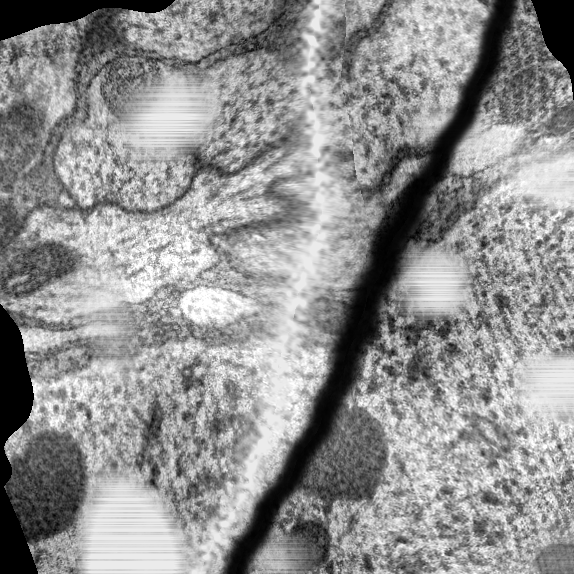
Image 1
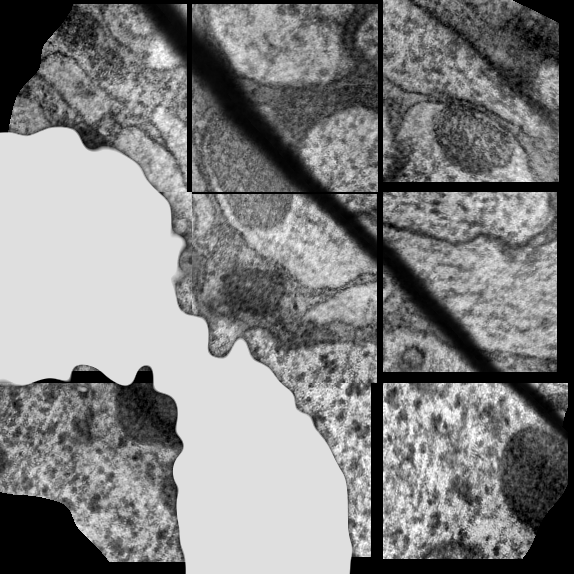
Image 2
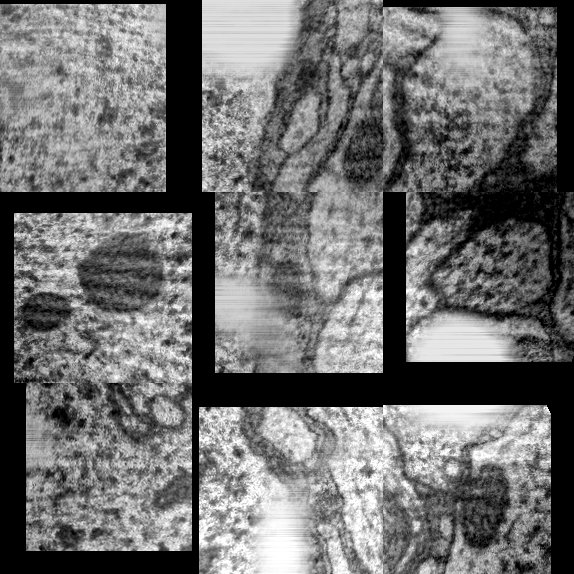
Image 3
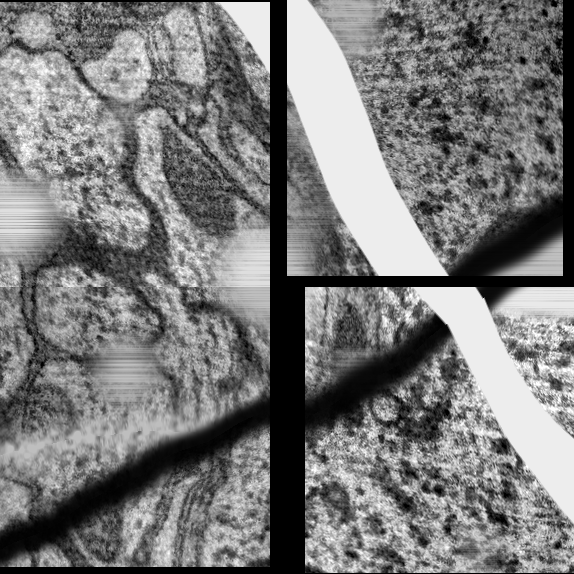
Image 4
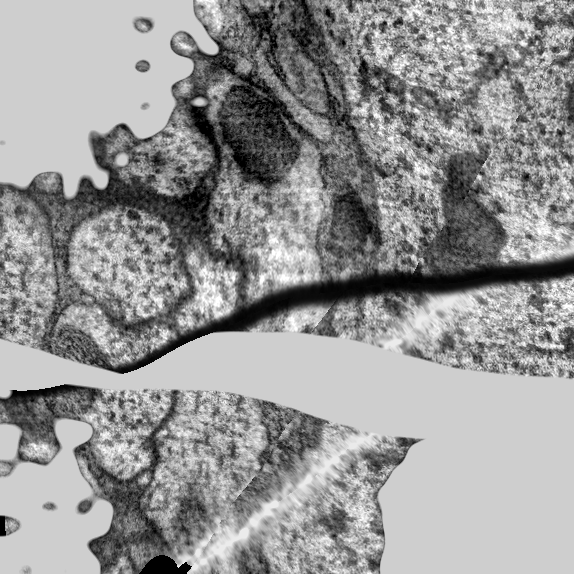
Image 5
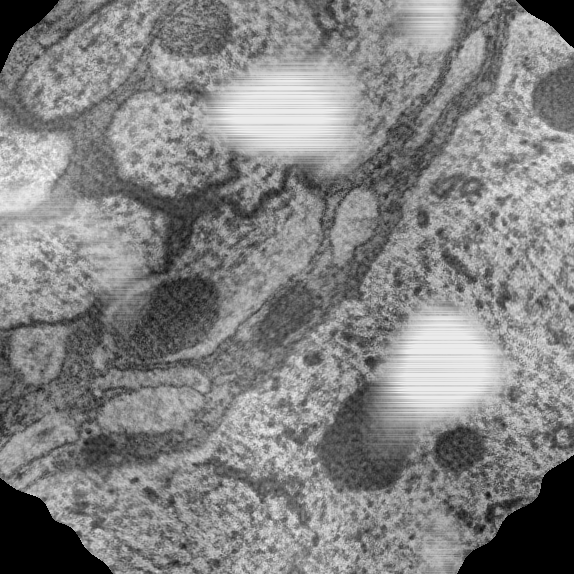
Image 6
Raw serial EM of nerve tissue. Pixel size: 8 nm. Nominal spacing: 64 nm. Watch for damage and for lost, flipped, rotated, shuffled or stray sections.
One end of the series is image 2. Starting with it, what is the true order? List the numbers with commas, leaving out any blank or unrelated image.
2, 6, 5, 1, 4, 3

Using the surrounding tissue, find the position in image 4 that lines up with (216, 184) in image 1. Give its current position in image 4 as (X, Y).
(173, 349)

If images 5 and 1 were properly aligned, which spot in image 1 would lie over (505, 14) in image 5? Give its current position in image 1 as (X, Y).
(552, 428)

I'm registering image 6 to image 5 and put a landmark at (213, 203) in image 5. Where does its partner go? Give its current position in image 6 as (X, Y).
(188, 242)

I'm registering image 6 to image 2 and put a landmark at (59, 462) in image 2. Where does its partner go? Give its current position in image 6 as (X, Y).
(389, 555)

